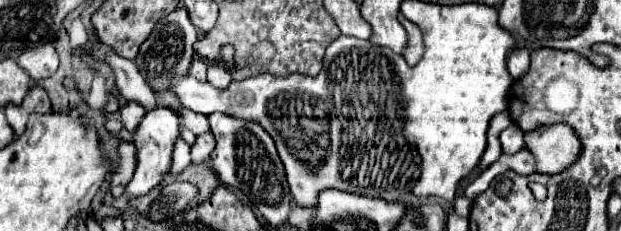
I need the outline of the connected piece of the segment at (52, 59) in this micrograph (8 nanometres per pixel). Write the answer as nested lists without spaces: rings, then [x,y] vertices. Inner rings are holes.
[[[44,44],[32,50],[26,50],[20,58],[18,64],[30,74],[32,80],[42,80],[50,78],[60,64],[60,56],[54,44]]]

